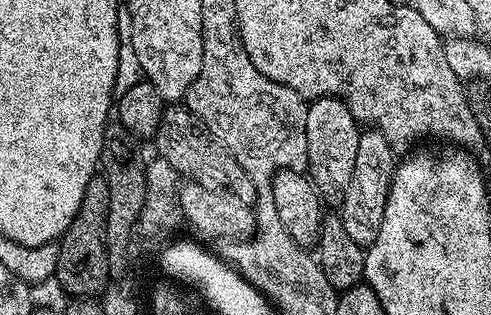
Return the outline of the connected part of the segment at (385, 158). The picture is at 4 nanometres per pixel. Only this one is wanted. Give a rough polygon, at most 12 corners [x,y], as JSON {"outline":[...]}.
{"outline":[[361,131],[350,190],[338,206],[350,238],[367,246],[386,214],[397,153]]}

